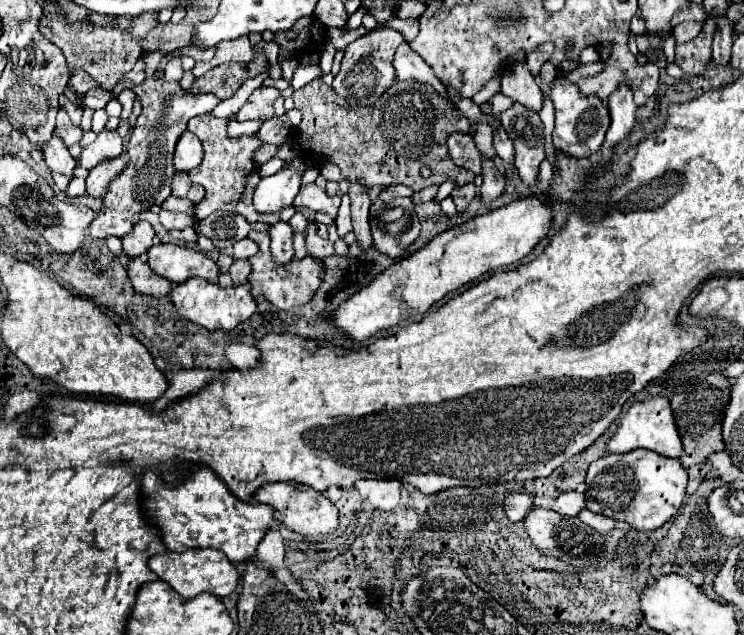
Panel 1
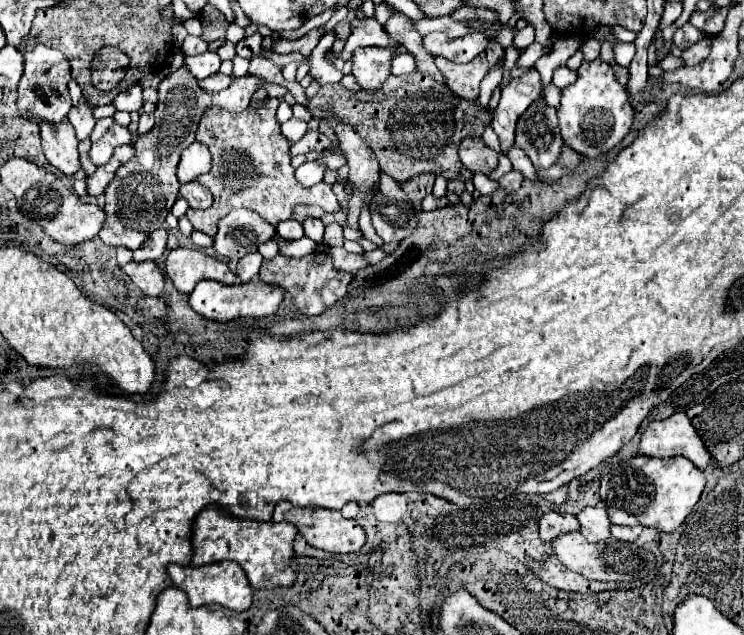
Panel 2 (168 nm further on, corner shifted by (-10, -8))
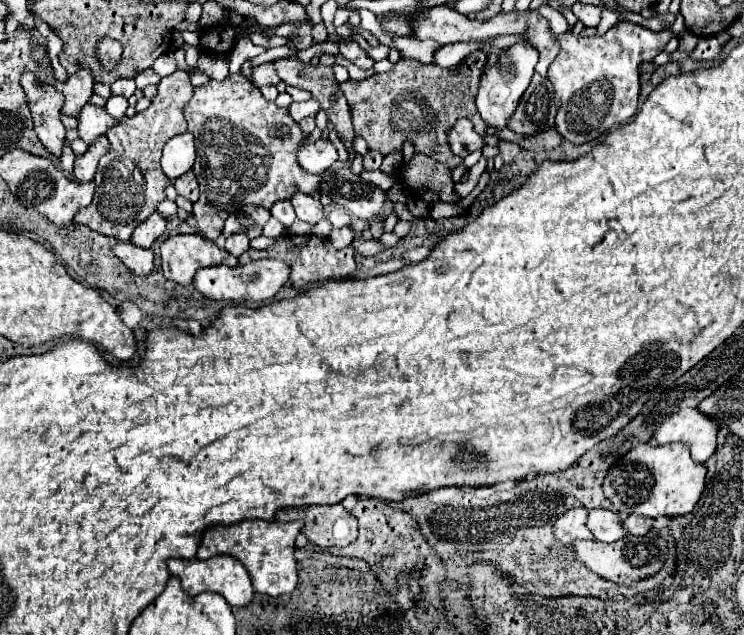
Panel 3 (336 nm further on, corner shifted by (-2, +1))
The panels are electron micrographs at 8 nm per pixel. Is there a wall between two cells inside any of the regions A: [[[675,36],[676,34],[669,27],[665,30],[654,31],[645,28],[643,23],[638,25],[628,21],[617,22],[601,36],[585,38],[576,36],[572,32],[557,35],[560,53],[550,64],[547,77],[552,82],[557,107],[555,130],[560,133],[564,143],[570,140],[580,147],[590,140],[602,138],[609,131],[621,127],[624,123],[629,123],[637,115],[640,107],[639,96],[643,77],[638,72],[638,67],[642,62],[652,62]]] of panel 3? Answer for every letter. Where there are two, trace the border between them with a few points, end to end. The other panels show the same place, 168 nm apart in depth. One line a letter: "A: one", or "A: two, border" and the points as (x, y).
A: one

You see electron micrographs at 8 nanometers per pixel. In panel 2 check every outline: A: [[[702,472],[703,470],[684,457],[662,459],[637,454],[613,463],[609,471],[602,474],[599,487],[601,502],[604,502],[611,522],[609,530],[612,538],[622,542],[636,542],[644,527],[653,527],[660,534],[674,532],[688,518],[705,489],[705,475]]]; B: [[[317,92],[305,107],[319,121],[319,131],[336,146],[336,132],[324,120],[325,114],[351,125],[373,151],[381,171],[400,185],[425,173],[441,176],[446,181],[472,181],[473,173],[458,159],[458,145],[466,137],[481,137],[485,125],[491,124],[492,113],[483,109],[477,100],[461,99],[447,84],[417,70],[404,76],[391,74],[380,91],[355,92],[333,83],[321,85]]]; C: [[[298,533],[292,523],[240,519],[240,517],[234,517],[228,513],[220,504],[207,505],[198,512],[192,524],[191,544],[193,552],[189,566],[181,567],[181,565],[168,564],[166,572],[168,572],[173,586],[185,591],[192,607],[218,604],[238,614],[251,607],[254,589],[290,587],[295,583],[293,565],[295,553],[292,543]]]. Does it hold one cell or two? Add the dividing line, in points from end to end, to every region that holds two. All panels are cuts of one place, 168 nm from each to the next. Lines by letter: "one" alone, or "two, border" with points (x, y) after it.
A: two, border (611, 524), (638, 524), (642, 528)
B: one
C: two, border (189, 566), (200, 566), (225, 559), (233, 560), (243, 570), (249, 585), (253, 589)

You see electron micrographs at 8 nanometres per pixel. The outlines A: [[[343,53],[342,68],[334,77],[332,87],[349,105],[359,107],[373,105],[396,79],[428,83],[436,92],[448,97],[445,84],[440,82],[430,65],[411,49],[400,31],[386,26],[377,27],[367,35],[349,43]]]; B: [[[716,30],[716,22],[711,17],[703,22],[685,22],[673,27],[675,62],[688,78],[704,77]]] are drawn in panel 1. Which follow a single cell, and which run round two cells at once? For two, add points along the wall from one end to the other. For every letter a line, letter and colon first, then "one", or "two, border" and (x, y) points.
A: two, border (405, 42), (402, 42), (395, 49), (392, 58), (392, 66), (397, 78)
B: two, border (703, 21), (701, 30), (693, 38), (676, 44)

